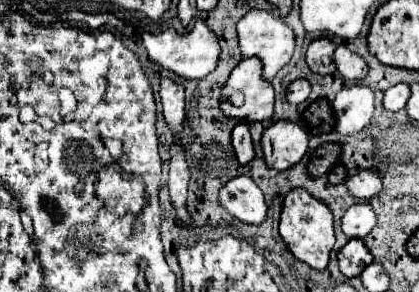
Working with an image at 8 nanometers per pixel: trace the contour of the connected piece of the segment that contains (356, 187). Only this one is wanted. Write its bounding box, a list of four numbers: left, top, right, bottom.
[346,169,382,199]

